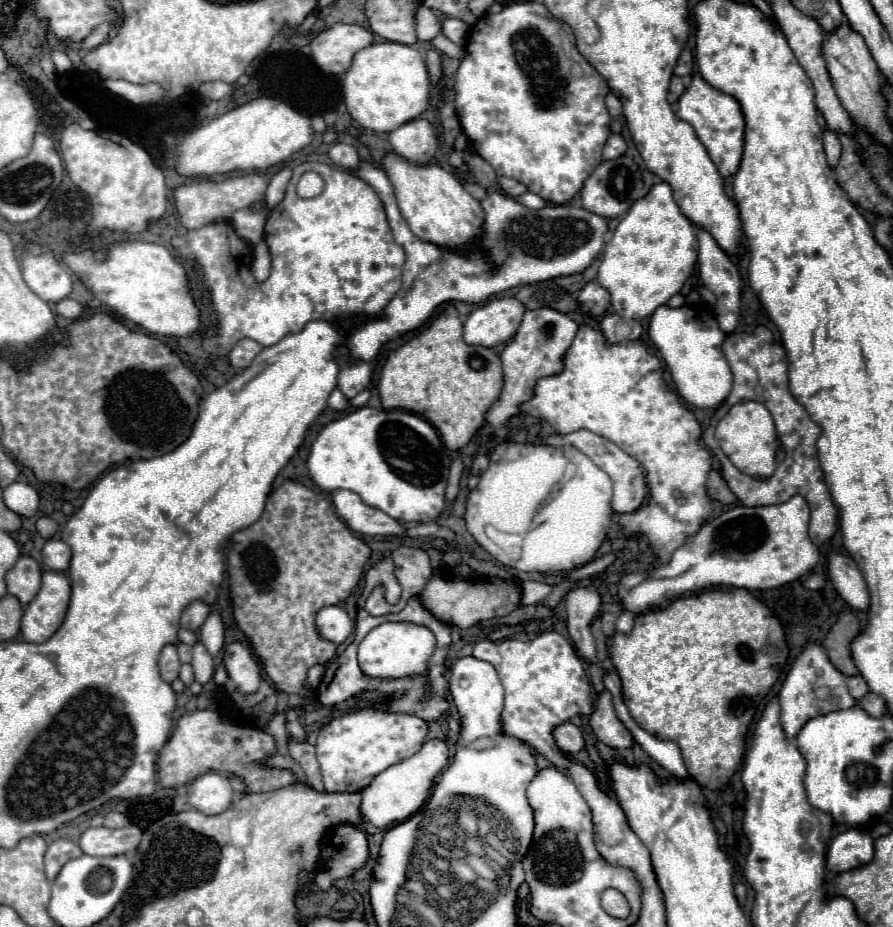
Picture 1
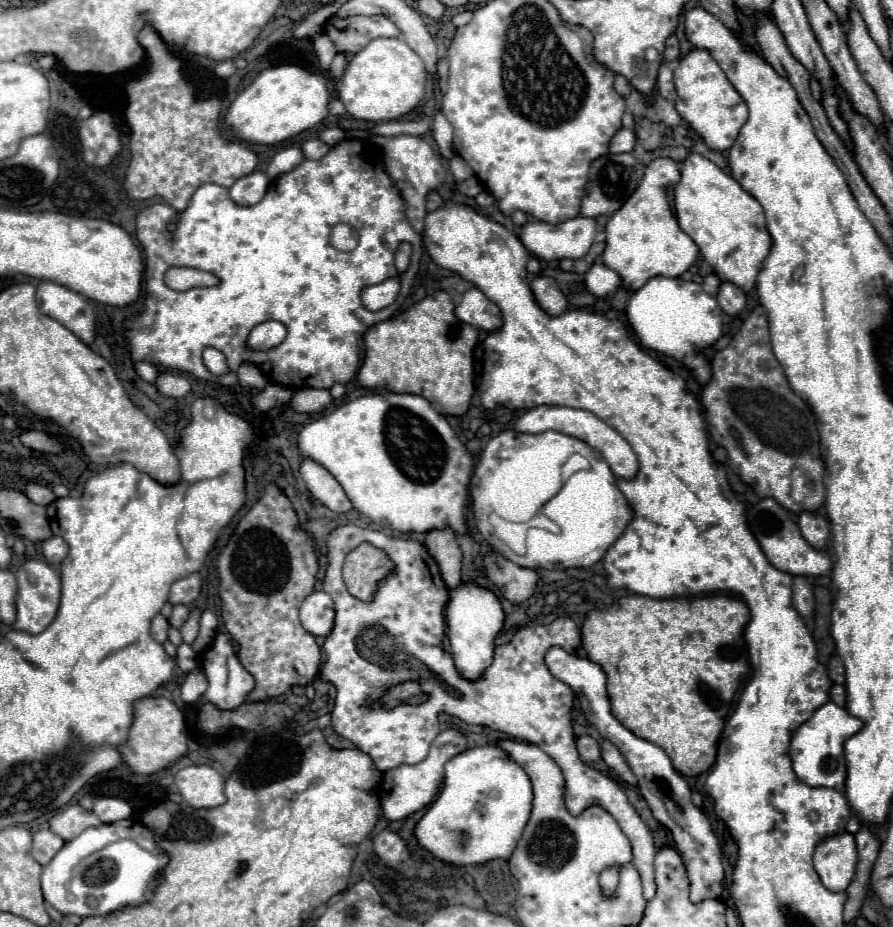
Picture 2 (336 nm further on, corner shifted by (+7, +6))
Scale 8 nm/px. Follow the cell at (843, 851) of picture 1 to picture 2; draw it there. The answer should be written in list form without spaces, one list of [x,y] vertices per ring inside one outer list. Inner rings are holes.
[[[845,831],[823,839],[815,849],[813,865],[829,891],[845,891],[857,871],[855,835]]]

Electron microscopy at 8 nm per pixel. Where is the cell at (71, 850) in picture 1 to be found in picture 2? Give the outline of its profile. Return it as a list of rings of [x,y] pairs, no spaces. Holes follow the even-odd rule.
[[[41,829],[33,835],[33,849],[31,855],[39,865],[47,865],[55,853],[65,845],[63,839],[59,839],[59,835],[55,835],[51,829]]]

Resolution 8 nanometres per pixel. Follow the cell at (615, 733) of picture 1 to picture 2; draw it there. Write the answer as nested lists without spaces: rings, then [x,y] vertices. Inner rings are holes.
[[[607,739],[601,743],[601,757],[603,757],[603,761],[605,761],[623,781],[627,781],[629,785],[635,785],[635,783],[637,783],[635,775],[633,775],[631,769],[627,767],[627,761],[623,759],[621,751],[619,751],[611,741],[607,741]]]

